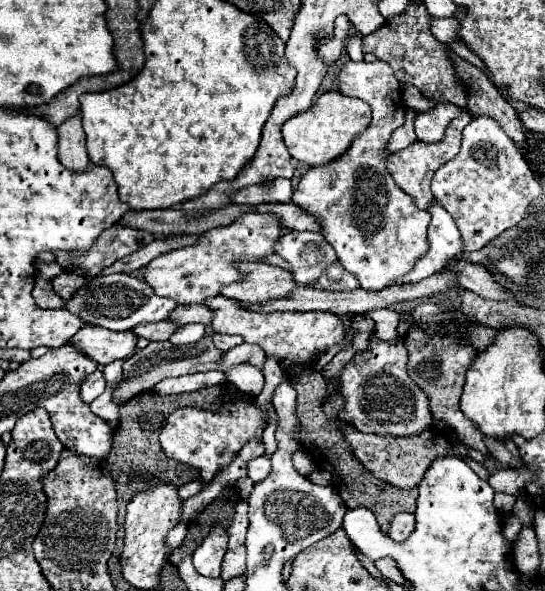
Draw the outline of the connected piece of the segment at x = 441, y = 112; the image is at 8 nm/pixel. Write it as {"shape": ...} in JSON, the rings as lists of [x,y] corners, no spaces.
{"shape":[[[440,103],[436,107],[432,107],[430,111],[424,111],[424,113],[418,113],[416,119],[414,119],[414,131],[416,131],[416,137],[420,141],[438,141],[442,139],[450,119],[458,117],[458,111],[462,111],[460,107],[454,107],[452,103]]]}

